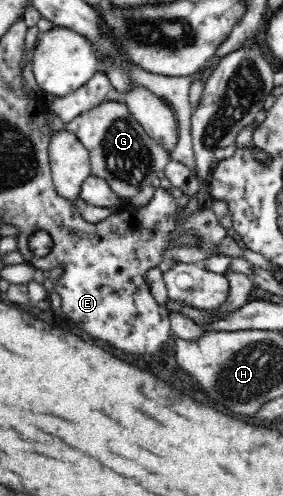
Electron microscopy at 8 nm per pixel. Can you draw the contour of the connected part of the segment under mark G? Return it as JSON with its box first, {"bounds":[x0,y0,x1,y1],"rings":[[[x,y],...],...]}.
{"bounds":[65,101,172,198],"rings":[[[107,101],[94,107],[90,111],[75,117],[65,124],[89,151],[91,162],[91,176],[98,177],[108,184],[120,198],[137,196],[145,187],[154,185],[158,181],[158,173],[165,172],[166,165],[172,160],[169,151],[156,139],[152,139],[146,130],[136,121],[123,101]]]}

